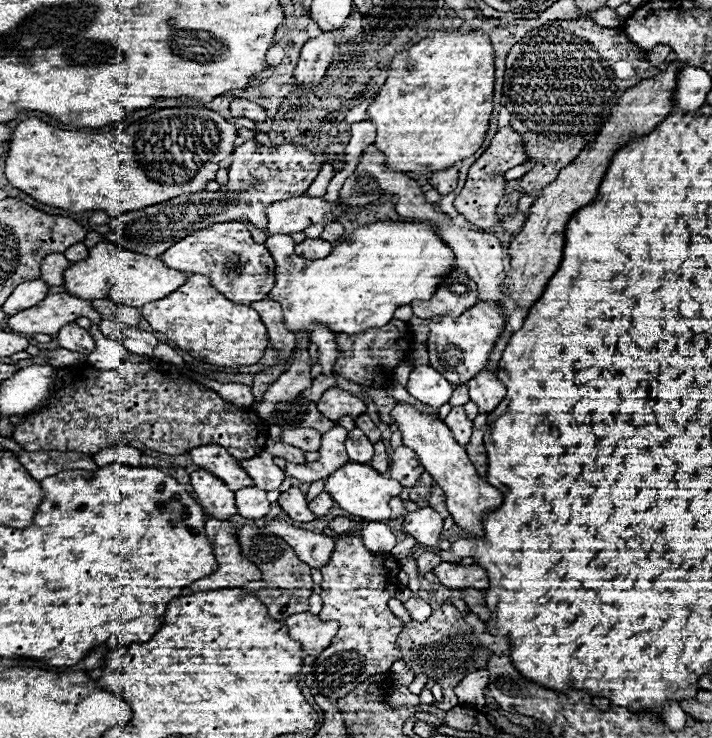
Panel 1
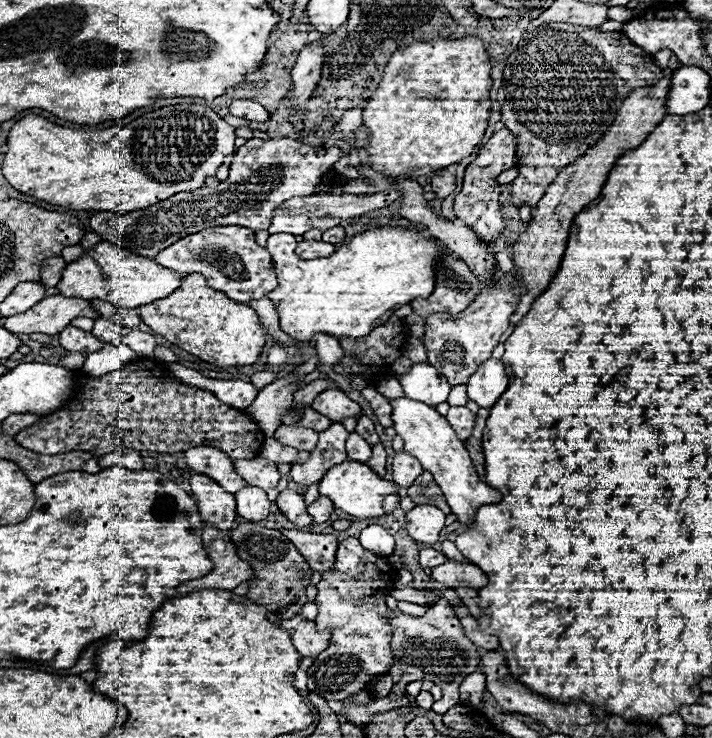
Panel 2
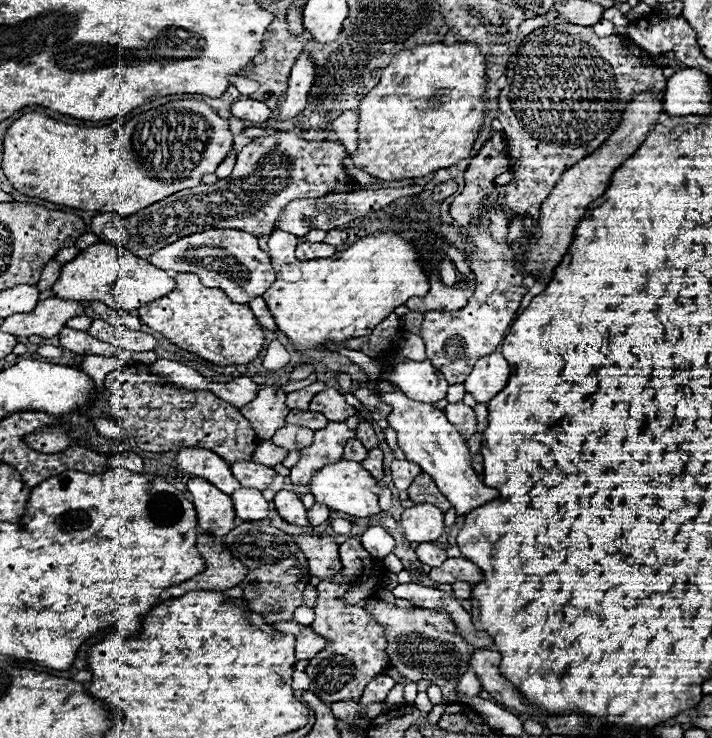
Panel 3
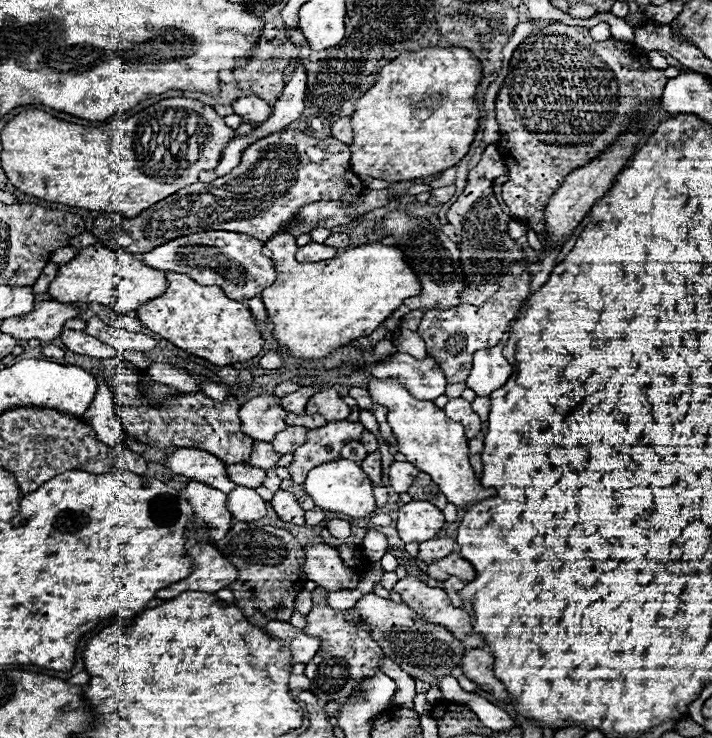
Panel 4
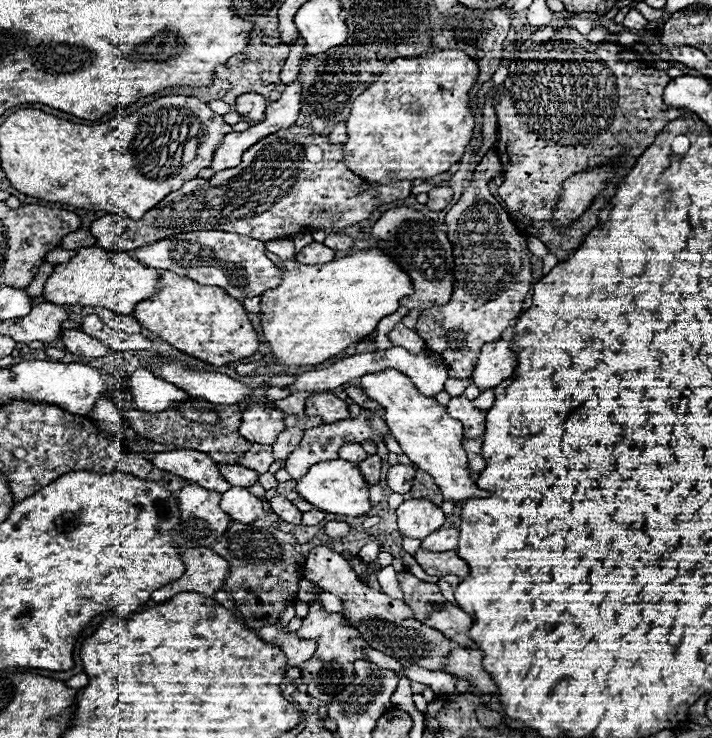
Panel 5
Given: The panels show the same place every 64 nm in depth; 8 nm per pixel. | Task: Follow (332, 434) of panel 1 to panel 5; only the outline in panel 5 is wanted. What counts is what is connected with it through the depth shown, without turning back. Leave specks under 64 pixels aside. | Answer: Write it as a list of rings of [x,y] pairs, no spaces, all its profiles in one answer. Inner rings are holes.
[[[362,410],[360,416],[356,418],[344,418],[332,424],[320,424],[316,428],[308,428],[298,444],[298,448],[288,456],[286,460],[286,470],[288,474],[298,480],[302,478],[304,472],[308,472],[310,466],[324,462],[324,460],[336,460],[338,458],[338,450],[342,448],[342,444],[352,444],[352,442],[362,442],[362,440],[384,440],[384,434],[388,434],[388,426],[382,418],[378,418],[376,414],[372,414],[370,410]]]

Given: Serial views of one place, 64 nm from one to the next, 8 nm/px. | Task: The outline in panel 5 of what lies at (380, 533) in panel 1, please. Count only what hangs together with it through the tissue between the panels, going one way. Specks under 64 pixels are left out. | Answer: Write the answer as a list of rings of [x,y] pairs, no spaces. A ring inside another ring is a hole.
[[[370,538],[364,546],[362,546],[362,550],[358,552],[358,556],[364,560],[364,562],[368,562],[368,564],[372,564],[372,562],[376,562],[376,556],[380,554],[380,542],[376,540],[376,538]]]

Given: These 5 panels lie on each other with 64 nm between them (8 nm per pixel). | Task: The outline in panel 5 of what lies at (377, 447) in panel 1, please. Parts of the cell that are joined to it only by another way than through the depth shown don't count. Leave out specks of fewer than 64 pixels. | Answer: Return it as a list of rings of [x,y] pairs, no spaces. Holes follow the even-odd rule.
[[[374,454],[374,456],[368,456],[366,460],[362,460],[358,464],[360,472],[364,474],[364,478],[370,482],[370,484],[378,484],[380,482],[380,456]]]

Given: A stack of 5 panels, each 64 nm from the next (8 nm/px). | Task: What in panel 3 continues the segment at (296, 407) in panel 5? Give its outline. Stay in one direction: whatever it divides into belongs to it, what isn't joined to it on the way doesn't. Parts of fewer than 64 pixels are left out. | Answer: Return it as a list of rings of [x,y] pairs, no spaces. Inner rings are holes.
[[[314,382],[314,384],[310,384],[310,386],[302,388],[302,390],[290,392],[286,404],[288,404],[290,408],[308,408],[310,400],[312,400],[318,392],[322,392],[322,388],[326,388],[326,384],[322,384],[322,382]]]

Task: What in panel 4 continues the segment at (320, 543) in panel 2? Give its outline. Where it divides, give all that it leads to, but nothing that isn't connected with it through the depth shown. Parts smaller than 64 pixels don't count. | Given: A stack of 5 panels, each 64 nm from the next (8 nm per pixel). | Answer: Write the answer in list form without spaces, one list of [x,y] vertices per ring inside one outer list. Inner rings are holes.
[[[310,544],[304,548],[304,552],[306,552],[304,572],[308,574],[308,580],[314,580],[322,588],[330,588],[330,592],[356,588],[358,574],[350,572],[350,568],[342,564],[336,546]]]

